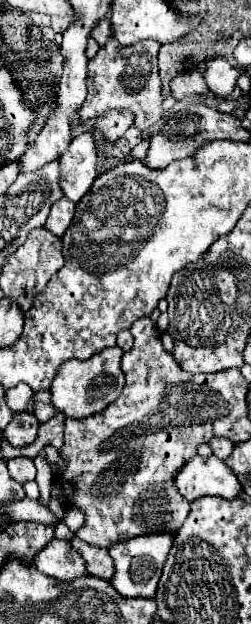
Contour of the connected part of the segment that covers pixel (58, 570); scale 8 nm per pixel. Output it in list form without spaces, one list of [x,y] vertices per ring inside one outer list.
[[[54,539],[34,559],[34,567],[58,581],[74,581],[86,575],[86,561],[66,539]]]

